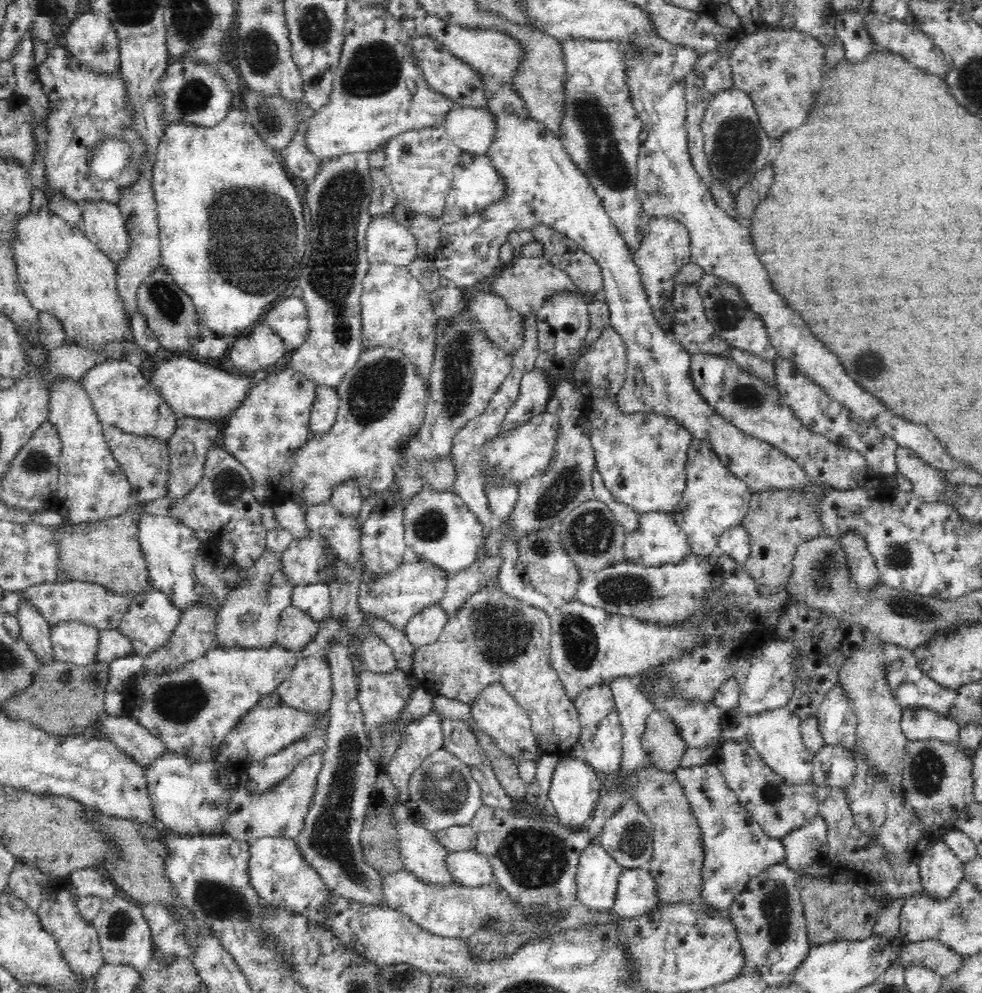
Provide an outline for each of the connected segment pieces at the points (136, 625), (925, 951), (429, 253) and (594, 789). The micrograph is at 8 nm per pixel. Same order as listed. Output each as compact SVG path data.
M149 589L134 597L128 614L123 616L118 628L134 641L134 653L144 656L165 643L167 636L180 620L181 609L172 601L168 593Z
M923 940L917 943L904 943L894 954L889 966L898 964L898 968L905 970L912 966L922 966L941 976L948 976L954 972L962 962L963 957L949 950L945 944L934 940Z
M414 213L411 218L412 234L418 239L418 252L421 258L434 260L441 246L440 232L442 217L433 217L426 213Z
M570 756L562 757L556 768L549 795L553 818L564 827L580 826L582 828L590 822L592 815L594 815L605 787L604 778L598 775L586 760Z

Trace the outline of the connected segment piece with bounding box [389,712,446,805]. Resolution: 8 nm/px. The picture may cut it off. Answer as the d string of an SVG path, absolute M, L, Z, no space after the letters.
M436 712L421 716L402 730L389 765L389 778L400 791L398 804L406 805L408 802L410 774L427 756L444 749L444 742L444 719Z

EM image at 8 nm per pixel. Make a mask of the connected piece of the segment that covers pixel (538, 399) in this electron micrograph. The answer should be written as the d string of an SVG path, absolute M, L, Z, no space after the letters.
M536 368L524 375L522 380L522 390L514 406L510 408L503 425L502 432L508 428L514 428L524 422L528 422L532 417L542 413L543 407L550 400L550 390L553 380L548 377L548 373L542 368Z

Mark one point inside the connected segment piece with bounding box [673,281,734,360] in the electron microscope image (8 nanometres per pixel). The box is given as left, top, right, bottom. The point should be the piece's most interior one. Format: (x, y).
(695, 333)

